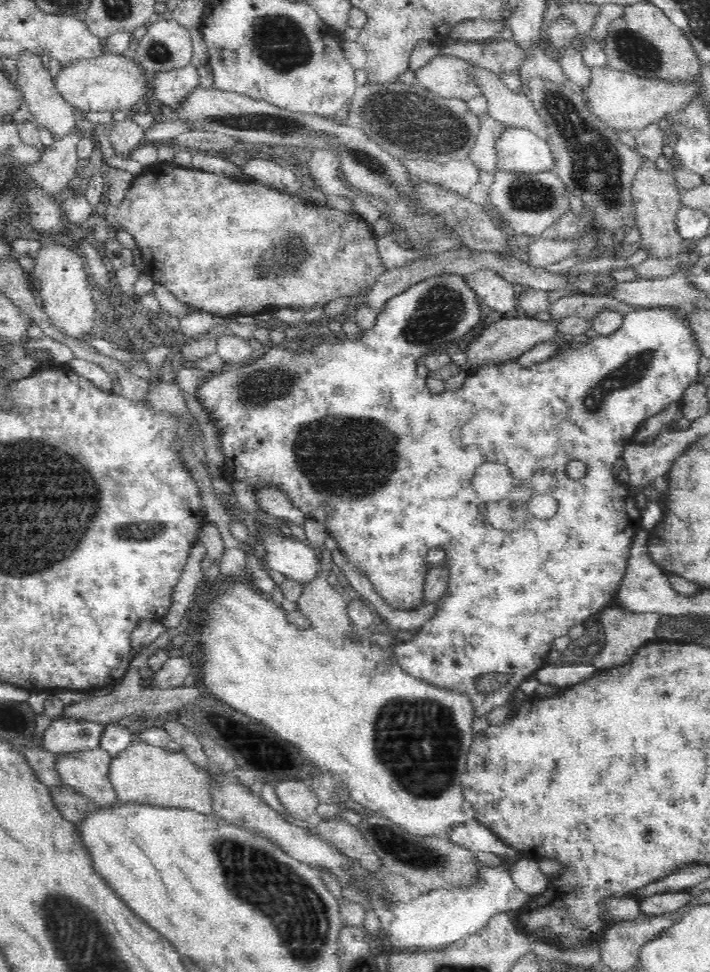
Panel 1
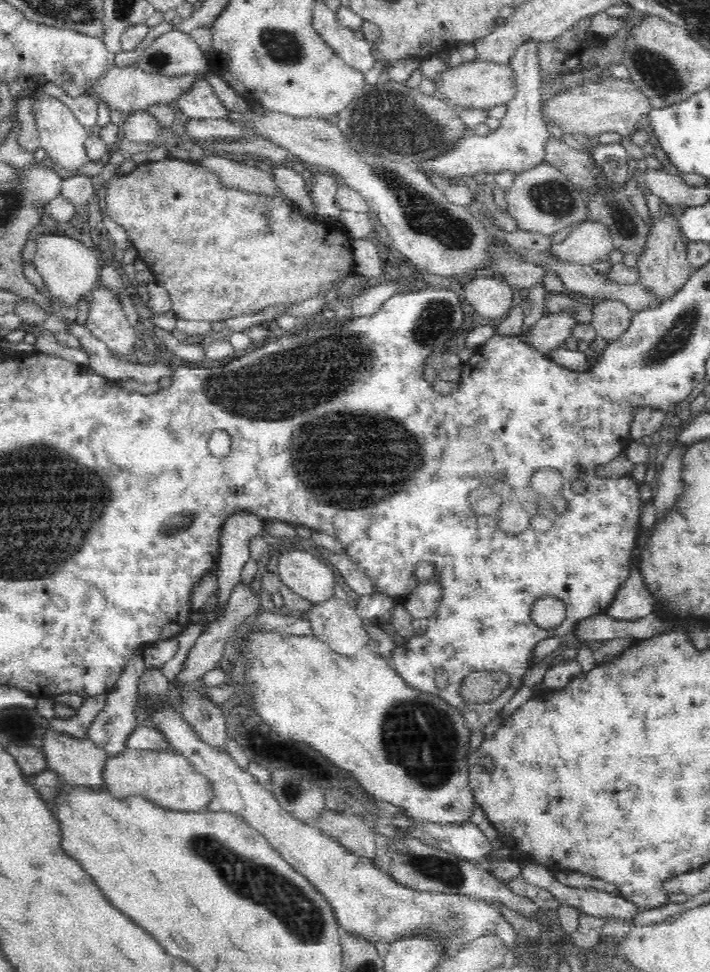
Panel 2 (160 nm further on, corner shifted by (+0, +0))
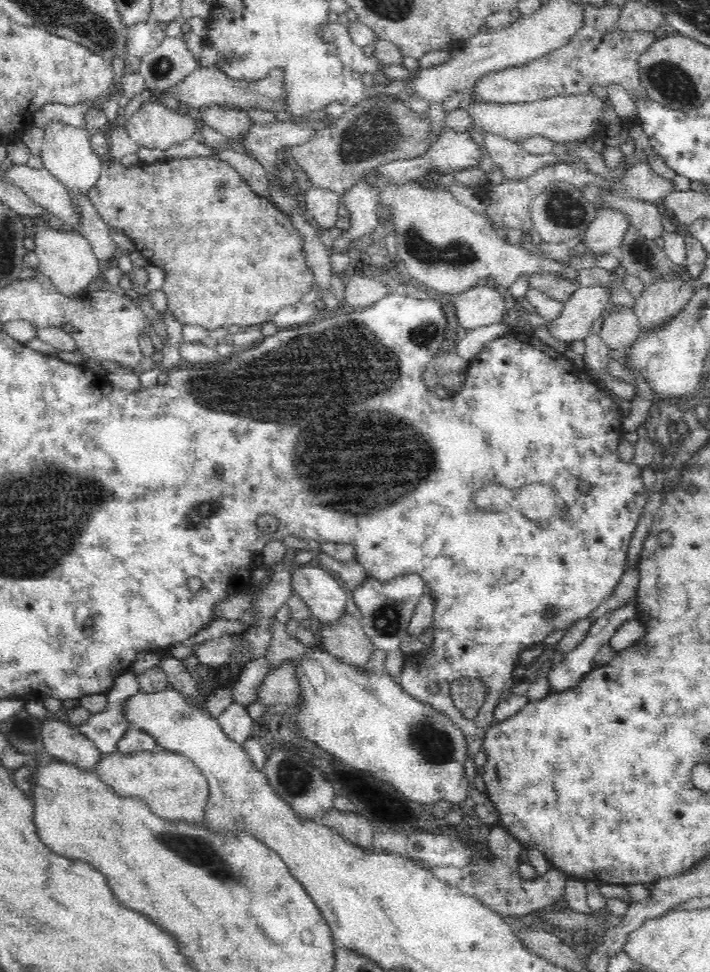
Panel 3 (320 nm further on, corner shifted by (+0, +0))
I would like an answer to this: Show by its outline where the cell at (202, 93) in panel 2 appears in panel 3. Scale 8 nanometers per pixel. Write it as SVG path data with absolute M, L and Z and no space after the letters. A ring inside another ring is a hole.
M218 105L201 110L205 126L215 128L228 138L240 142L255 125L246 111Z

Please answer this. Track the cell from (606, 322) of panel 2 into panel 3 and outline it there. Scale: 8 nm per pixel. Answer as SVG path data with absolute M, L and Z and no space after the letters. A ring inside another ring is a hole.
M616 307L606 314L599 335L611 350L628 351L641 334L639 318L633 308Z

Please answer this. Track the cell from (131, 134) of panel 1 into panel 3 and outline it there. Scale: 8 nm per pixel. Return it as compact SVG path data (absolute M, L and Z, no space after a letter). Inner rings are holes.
M144 100L140 108L122 123L140 147L164 152L184 144L185 140L194 137L201 130L191 115L167 108L156 100Z

